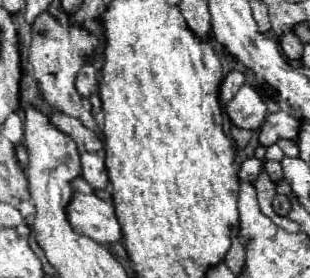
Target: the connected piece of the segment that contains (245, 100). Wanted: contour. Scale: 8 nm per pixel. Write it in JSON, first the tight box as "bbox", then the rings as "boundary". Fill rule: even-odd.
{"bbox":[225,85,267,131],"boundary":[[[243,85],[235,93],[235,97],[225,105],[225,111],[235,127],[257,131],[265,121],[267,107],[265,107],[265,101],[257,89]]]}

